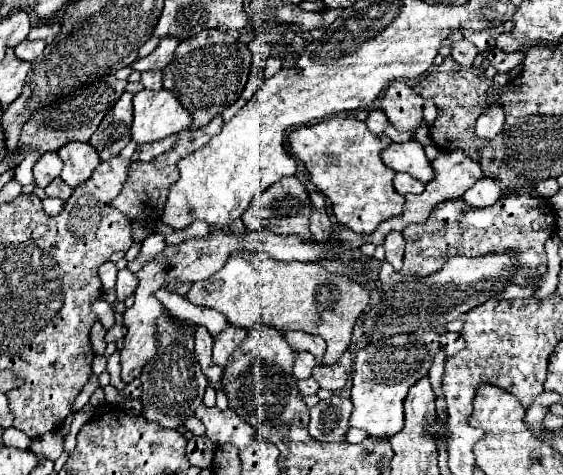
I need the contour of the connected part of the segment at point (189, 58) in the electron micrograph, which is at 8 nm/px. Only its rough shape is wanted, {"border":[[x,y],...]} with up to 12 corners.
{"border":[[218,29],[176,47],[164,89],[208,125],[238,101],[252,53]]}

